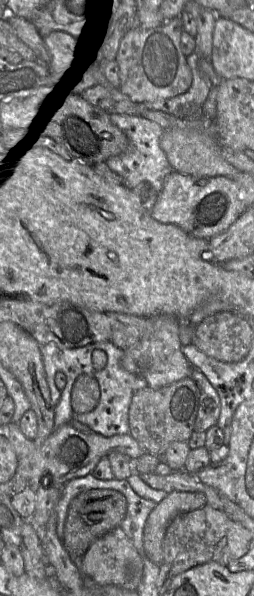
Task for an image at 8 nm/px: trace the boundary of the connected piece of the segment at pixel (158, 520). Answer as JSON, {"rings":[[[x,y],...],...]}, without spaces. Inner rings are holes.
{"rings":[[[172,491],[152,510],[144,528],[143,545],[146,557],[158,565],[164,563],[163,540],[170,522],[179,514],[206,505],[204,494]]]}

